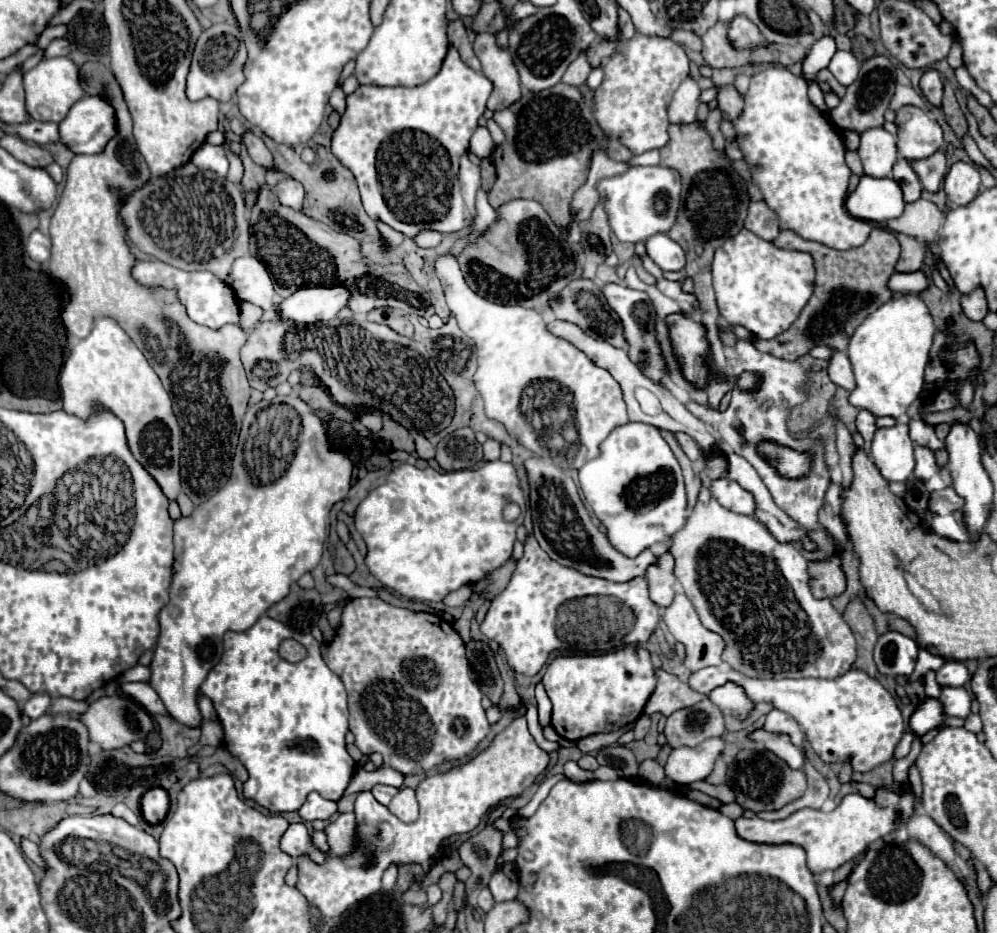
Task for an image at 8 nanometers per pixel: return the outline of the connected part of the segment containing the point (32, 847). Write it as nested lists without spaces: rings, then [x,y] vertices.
[[[21,840],[21,848],[23,848],[23,852],[25,852],[25,856],[29,858],[29,860],[33,860],[39,868],[43,868],[43,856],[39,856],[39,846],[35,844],[35,842],[31,842],[31,840]]]

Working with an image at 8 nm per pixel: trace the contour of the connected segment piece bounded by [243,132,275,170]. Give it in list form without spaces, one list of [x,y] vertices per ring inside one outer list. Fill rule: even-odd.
[[[247,132],[247,134],[243,136],[243,142],[245,142],[247,152],[249,152],[249,156],[251,156],[251,160],[253,160],[255,164],[259,164],[259,166],[263,166],[263,168],[267,168],[267,170],[273,170],[273,168],[275,168],[273,156],[271,156],[269,148],[265,146],[265,142],[263,142],[259,136],[255,136],[253,132]]]

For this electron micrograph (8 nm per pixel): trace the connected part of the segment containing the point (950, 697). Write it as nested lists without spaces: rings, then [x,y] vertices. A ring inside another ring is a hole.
[[[941,688],[939,700],[947,716],[967,718],[971,714],[971,694],[965,688]]]

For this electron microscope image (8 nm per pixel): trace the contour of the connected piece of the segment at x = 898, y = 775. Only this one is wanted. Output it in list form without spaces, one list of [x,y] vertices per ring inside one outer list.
[[[917,738],[917,740],[913,742],[913,748],[911,748],[909,756],[907,756],[907,758],[901,758],[901,760],[895,760],[895,764],[893,764],[893,778],[895,778],[895,784],[893,784],[893,788],[895,788],[897,792],[901,792],[899,784],[901,784],[901,782],[907,782],[907,770],[909,770],[909,766],[917,760],[919,752],[921,752],[921,742],[919,742],[919,738]]]

